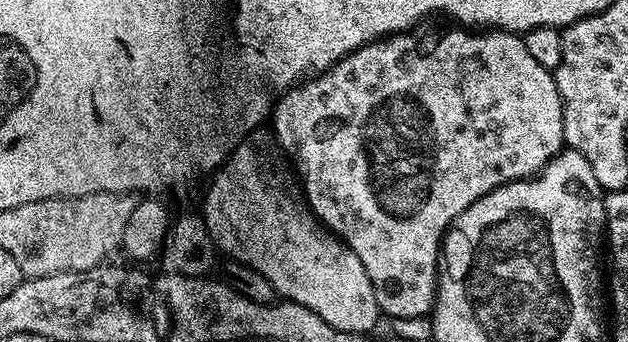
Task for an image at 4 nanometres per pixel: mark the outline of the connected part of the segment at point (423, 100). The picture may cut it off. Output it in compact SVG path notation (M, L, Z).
M452 26L440 36L437 32L421 32L422 30L410 30L407 32L399 32L391 36L385 37L384 40L378 40L376 44L368 44L366 48L361 48L357 52L350 53L336 65L332 70L324 73L314 84L305 82L300 85L292 93L293 105L289 108L289 128L293 131L293 144L297 147L297 156L301 159L301 172L305 175L306 192L303 193L304 199L313 210L314 216L321 221L324 227L328 228L335 236L341 237L345 241L345 245L355 254L359 254L359 260L363 262L369 277L373 280L373 285L377 291L377 300L381 304L381 311L386 317L394 316L397 320L417 320L420 316L428 317L434 310L435 301L437 299L437 283L439 281L439 261L443 256L443 241L445 233L453 227L453 221L458 216L462 216L467 209L477 200L494 192L496 188L502 188L504 184L510 184L513 180L528 180L537 175L558 152L562 151L565 144L564 124L563 124L563 104L561 95L557 89L557 82L554 73L550 69L539 66L539 62L535 62L535 58L531 58L531 50L527 50L524 39L518 33L506 32L504 30L470 30L465 26Z

